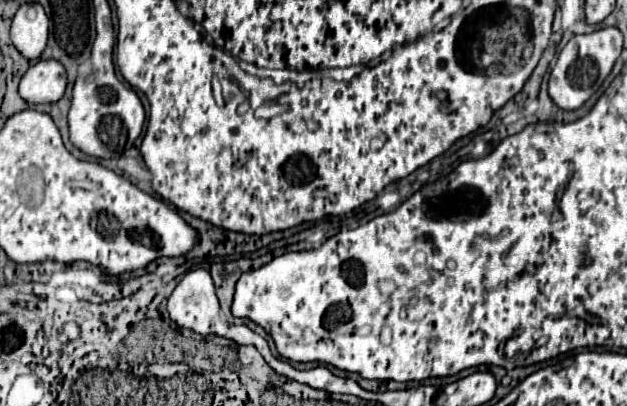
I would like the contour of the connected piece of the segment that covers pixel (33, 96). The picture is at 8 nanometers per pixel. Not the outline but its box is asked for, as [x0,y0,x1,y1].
[19,59,67,103]

